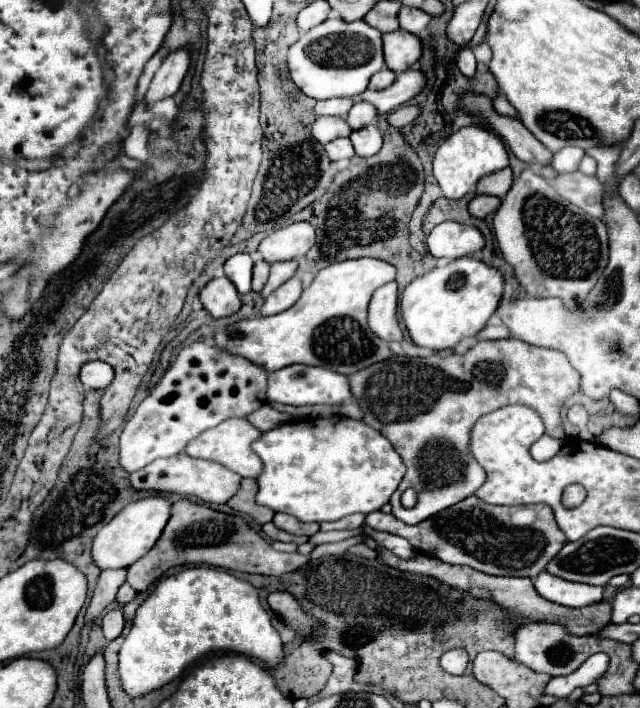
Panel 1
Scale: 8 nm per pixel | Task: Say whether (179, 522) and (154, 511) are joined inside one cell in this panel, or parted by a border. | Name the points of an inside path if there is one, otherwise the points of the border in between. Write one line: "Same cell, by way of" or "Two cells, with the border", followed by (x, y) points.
Two cells, with the border (128, 569), (131, 564), (138, 562), (139, 558), (145, 556), (157, 543), (164, 527), (169, 522), (174, 503)

